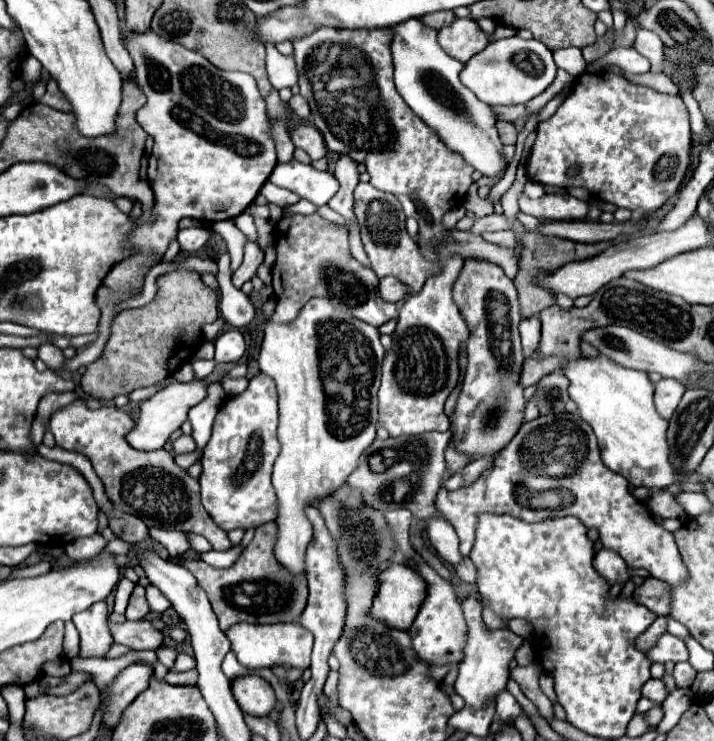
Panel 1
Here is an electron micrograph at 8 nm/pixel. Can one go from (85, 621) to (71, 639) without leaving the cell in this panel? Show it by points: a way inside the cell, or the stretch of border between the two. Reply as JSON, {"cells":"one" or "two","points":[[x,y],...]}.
{"cells":"two","points":[[72,621],[76,625],[77,632],[79,634],[79,652],[77,657]]}

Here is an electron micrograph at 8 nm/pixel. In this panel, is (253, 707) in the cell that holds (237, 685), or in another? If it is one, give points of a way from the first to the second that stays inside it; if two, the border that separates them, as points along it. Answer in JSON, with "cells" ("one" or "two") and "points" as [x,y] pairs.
{"cells":"one","points":[[245,698]]}

